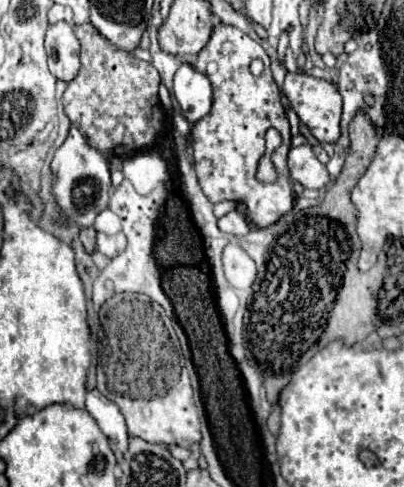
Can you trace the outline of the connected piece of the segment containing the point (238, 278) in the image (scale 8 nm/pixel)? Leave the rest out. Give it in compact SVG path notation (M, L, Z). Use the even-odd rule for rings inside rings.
M226 245L222 255L222 265L226 279L232 287L250 289L256 279L256 263L252 257L238 245Z

